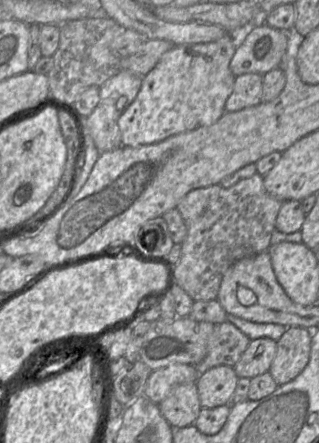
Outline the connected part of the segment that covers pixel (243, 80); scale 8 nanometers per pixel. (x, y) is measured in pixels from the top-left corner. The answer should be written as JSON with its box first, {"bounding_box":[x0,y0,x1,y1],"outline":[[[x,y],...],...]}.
{"bounding_box":[225,73,263,112],"outline":[[[246,73],[235,77],[234,88],[225,103],[225,112],[239,111],[259,104],[263,74]]]}

